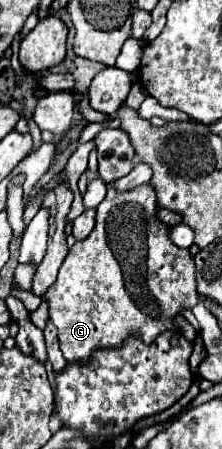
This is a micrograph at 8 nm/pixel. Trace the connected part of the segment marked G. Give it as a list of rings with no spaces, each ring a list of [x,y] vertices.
[[[113,182],[107,184],[107,196],[97,206],[93,232],[85,240],[75,242],[59,270],[57,282],[43,298],[47,300],[49,318],[57,328],[61,352],[67,362],[85,362],[93,350],[119,346],[129,334],[137,334],[143,342],[151,342],[165,330],[183,332],[175,318],[199,302],[195,290],[195,262],[189,250],[171,242],[169,228],[157,218],[157,200],[151,184],[141,184],[127,192],[115,190]]]

